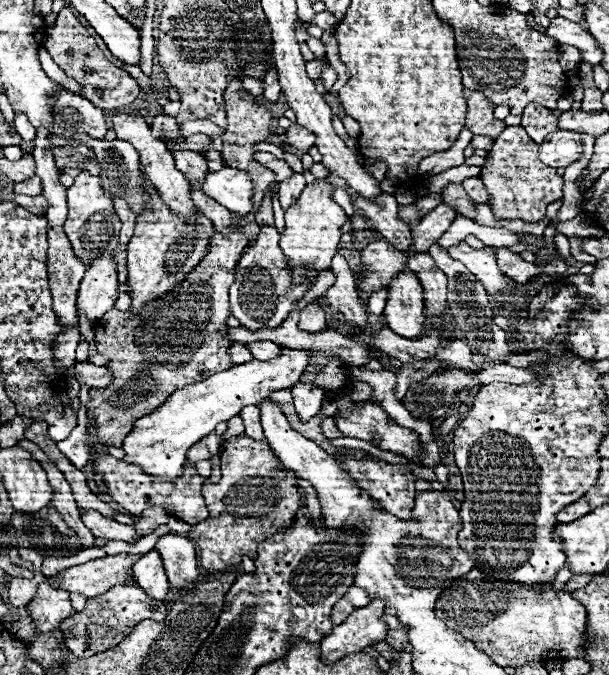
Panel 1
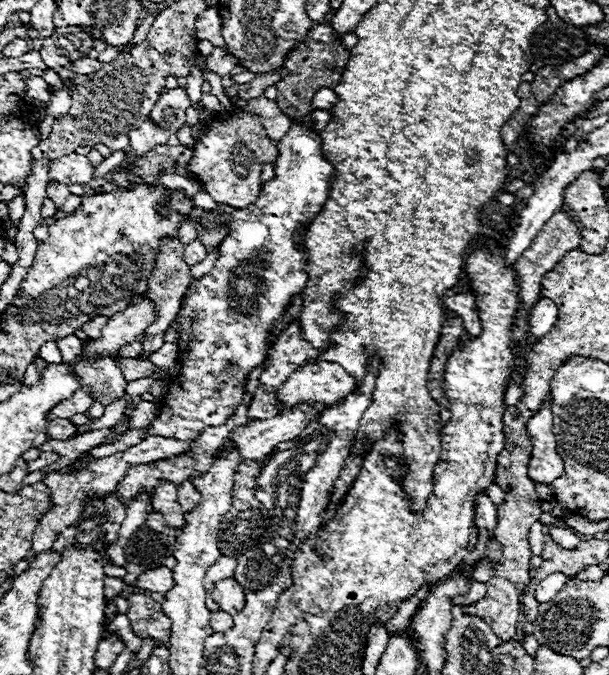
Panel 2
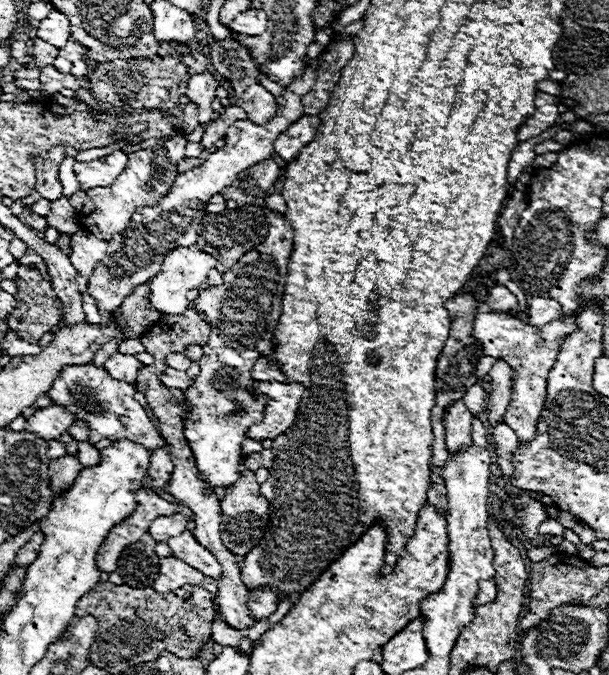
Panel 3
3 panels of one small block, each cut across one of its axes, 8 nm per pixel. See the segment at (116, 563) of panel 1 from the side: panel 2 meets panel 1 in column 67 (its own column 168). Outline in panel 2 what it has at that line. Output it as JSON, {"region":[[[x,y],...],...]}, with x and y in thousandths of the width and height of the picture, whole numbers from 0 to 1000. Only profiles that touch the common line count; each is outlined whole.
{"region":[[[263,839],[263,841],[253,841],[253,844],[233,847],[217,868],[230,871],[230,874],[240,874],[240,877],[269,880],[269,877],[276,877],[282,871],[282,865],[286,865],[282,844],[273,841],[273,839]]]}

